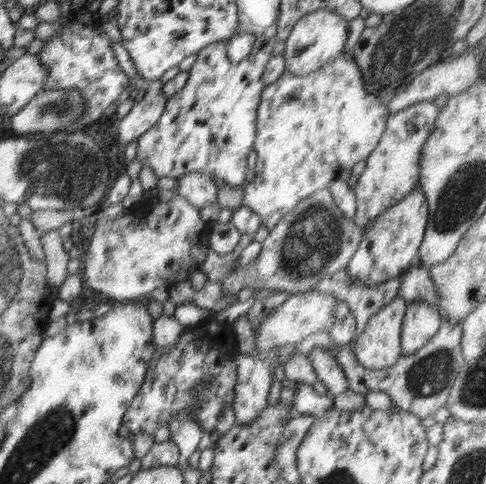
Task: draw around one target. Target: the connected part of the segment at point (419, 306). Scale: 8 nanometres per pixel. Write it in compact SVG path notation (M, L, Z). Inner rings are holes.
M410 302L406 309L401 331L401 355L408 356L418 352L440 329L442 316L438 307L432 308L427 302Z

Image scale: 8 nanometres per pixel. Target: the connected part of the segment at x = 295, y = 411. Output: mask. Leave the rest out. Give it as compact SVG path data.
M298 382L291 416L310 415L316 420L332 409L333 395L318 394L308 383Z

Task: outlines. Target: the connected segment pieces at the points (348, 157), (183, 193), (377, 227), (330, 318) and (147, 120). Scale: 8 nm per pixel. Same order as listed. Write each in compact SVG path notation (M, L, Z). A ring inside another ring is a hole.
M346 53L326 64L326 68L320 68L320 71L308 76L284 72L276 82L266 85L261 98L253 146L253 150L256 150L256 166L253 168L256 176L244 187L242 204L261 216L266 228L272 229L303 198L328 189L344 170L350 170L354 164L365 161L384 134L391 113L387 101L382 102L364 90L358 66Z
M192 172L177 181L178 196L185 198L199 209L216 202L218 190L222 186L219 182L200 172Z
M419 187L402 200L398 200L388 210L380 212L375 222L364 232L355 255L346 265L345 271L349 279L365 284L366 287L375 287L397 277L412 264L417 263L419 248L428 224L428 213L426 195Z
M316 291L296 295L290 294L286 302L269 312L266 319L260 323L260 329L254 331L257 350L264 353L282 345L290 343L296 345L298 342L302 342L304 338L312 336L315 332L329 329L336 322L334 318L334 306L336 306L336 303L337 299L333 296Z
M160 80L146 84L144 97L128 112L121 121L117 121L118 136L121 147L138 140L162 117L168 98L162 94L163 83Z

